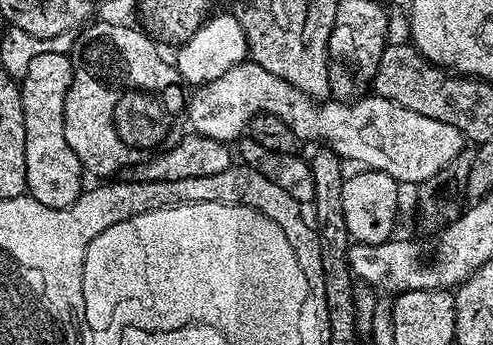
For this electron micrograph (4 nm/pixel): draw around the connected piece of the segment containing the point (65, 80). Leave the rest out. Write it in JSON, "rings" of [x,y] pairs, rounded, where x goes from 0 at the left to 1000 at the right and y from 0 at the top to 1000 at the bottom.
{"rings":[[[79,154],[59,180],[57,206],[41,226],[41,249],[45,258],[45,301],[49,304],[49,478],[53,481],[53,554],[73,583],[81,583],[81,594],[97,594],[97,606],[130,606],[144,600],[158,574],[164,571],[170,551],[166,516],[170,499],[166,493],[166,470],[162,455],[154,455],[154,443],[146,443],[146,429],[138,420],[138,406],[130,400],[130,293],[138,281],[138,258],[146,246],[146,188],[142,186],[142,162],[126,154]]]}

